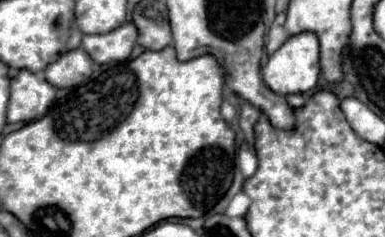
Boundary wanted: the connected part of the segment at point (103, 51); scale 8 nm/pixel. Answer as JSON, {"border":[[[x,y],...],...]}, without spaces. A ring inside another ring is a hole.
{"border":[[[125,23],[119,29],[113,29],[111,33],[85,35],[81,47],[97,63],[119,63],[129,59],[137,43],[137,37],[139,37],[137,27],[133,23]]]}

